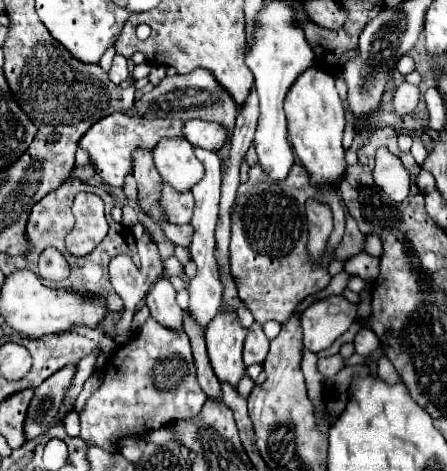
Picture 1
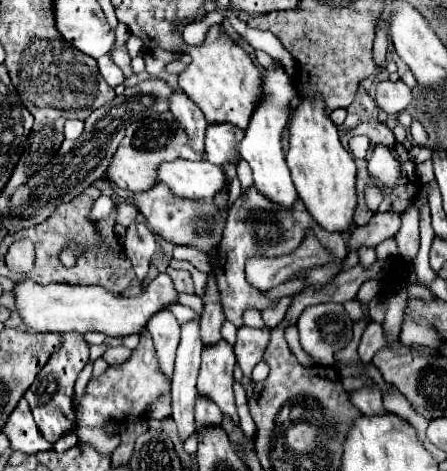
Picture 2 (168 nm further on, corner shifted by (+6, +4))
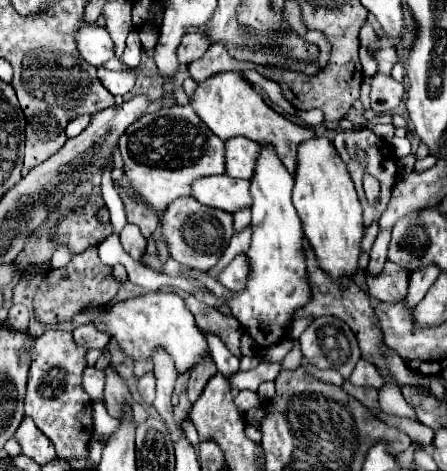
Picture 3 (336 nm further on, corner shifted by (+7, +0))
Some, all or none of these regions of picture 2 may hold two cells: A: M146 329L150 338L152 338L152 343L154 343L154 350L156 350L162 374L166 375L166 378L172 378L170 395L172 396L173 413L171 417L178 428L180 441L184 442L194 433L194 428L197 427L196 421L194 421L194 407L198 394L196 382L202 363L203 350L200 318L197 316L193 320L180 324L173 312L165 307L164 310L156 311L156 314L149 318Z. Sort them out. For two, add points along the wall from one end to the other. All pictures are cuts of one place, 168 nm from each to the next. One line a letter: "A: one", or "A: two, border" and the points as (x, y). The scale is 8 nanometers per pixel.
A: two, border (180, 324), (179, 341), (175, 351), (172, 377)

